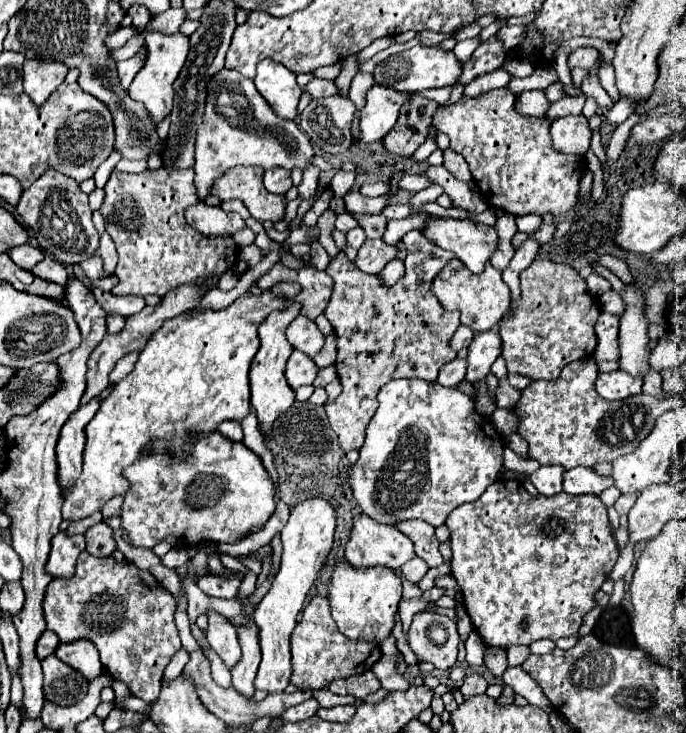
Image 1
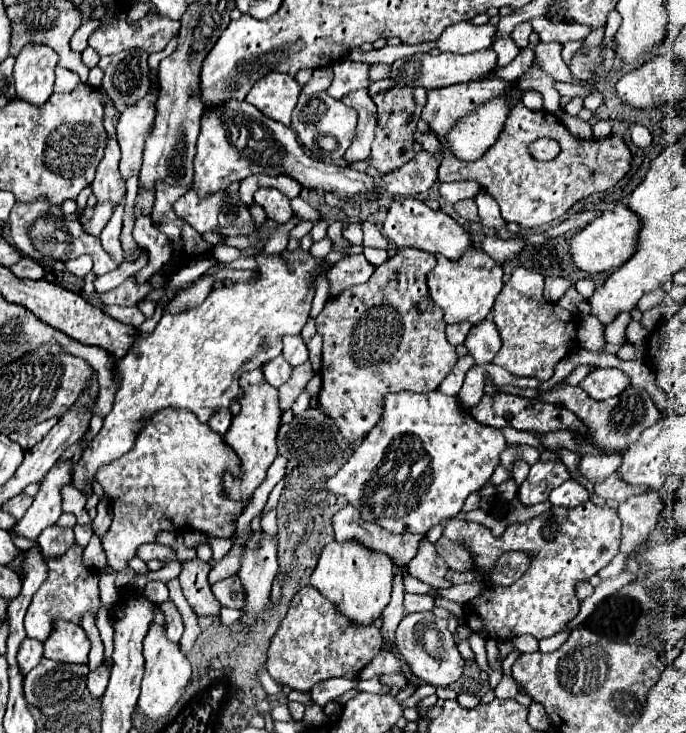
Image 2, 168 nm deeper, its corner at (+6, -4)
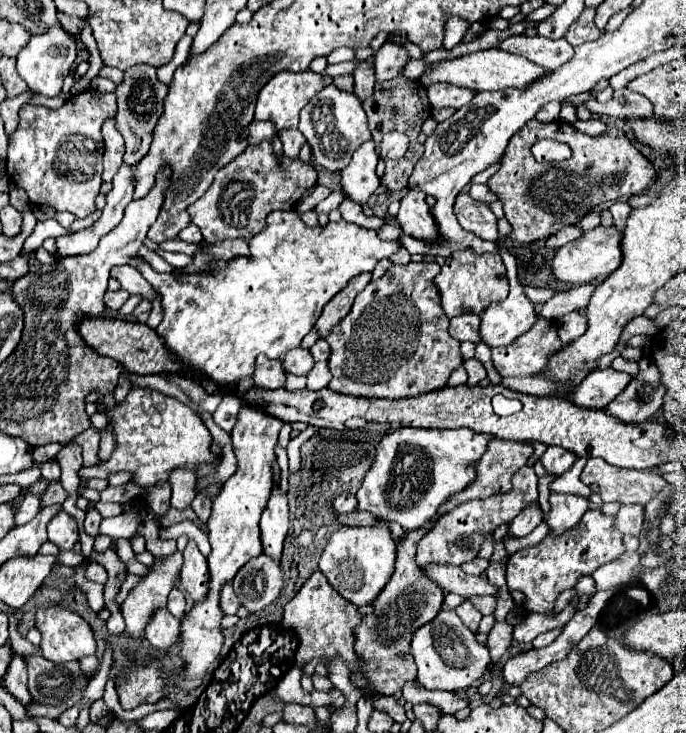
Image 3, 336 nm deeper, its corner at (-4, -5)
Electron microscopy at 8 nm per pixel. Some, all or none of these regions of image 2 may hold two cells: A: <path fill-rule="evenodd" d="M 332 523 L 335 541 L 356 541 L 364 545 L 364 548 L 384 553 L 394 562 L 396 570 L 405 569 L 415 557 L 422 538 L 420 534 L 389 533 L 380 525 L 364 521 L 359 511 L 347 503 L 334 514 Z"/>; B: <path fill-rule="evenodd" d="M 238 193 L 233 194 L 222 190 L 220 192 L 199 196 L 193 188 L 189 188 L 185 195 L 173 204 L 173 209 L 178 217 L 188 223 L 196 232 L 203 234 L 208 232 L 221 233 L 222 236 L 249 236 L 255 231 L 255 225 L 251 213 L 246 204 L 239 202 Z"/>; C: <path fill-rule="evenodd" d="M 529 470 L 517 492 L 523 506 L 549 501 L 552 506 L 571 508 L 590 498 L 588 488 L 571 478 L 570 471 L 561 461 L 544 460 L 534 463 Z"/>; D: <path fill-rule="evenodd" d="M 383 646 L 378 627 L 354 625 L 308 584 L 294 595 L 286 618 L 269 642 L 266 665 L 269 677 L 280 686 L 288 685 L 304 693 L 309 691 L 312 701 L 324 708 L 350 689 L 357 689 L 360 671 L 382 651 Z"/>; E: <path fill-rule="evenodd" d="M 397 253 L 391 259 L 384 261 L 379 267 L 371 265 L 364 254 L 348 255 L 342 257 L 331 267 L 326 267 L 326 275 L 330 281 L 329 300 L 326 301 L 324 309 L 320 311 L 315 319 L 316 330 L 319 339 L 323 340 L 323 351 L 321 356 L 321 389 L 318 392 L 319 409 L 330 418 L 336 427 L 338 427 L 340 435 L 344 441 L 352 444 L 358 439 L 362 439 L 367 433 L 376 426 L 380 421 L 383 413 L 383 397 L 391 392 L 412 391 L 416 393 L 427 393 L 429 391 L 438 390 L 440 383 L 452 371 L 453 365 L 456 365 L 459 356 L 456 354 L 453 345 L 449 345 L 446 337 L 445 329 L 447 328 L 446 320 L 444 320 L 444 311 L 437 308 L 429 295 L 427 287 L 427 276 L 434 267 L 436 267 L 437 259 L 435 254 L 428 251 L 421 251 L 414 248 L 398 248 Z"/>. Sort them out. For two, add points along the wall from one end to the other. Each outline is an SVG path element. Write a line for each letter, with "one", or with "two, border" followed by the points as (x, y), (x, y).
A: one
B: one
C: two, border (571, 478), (557, 485), (548, 494), (549, 500)
D: two, border (358, 678), (347, 679), (338, 676), (325, 678), (318, 682), (309, 692)
E: two, border (375, 267), (364, 282), (345, 288), (330, 299)

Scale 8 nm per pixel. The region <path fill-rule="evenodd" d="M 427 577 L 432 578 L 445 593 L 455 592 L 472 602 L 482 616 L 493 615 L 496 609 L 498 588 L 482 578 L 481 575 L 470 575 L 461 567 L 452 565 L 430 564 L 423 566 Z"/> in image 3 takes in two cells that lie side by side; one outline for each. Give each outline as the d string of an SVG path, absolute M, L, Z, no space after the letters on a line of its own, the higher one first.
M430 564L423 566L427 577L432 578L445 593L455 592L464 599L472 596L498 596L498 588L482 578L481 575L470 575L461 567L452 565Z
M472 596L467 598L482 616L493 615L496 609L496 598L492 596Z

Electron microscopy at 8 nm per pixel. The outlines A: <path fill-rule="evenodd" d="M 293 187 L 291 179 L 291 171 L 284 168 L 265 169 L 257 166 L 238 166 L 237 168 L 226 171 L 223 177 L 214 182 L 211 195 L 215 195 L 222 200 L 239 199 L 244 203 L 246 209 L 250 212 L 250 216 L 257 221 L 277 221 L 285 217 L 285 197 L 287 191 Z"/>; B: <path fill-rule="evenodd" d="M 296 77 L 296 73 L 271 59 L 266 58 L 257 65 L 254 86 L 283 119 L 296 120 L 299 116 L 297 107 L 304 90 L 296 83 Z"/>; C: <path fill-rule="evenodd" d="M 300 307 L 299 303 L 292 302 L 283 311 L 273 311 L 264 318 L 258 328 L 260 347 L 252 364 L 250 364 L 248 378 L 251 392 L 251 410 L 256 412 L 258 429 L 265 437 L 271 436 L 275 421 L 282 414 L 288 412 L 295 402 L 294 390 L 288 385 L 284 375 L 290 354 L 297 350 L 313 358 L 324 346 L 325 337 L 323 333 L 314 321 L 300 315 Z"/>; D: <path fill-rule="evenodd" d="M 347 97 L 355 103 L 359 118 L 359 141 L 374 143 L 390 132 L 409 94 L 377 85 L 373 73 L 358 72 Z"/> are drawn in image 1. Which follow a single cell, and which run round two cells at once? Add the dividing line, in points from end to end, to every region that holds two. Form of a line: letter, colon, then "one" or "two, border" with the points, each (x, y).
A: two, border (264, 171), (262, 173), (263, 186), (268, 191), (283, 196)
B: one
C: two, border (299, 315), (287, 325), (284, 333), (285, 338), (295, 349)
D: two, border (375, 84), (365, 93), (358, 115)

